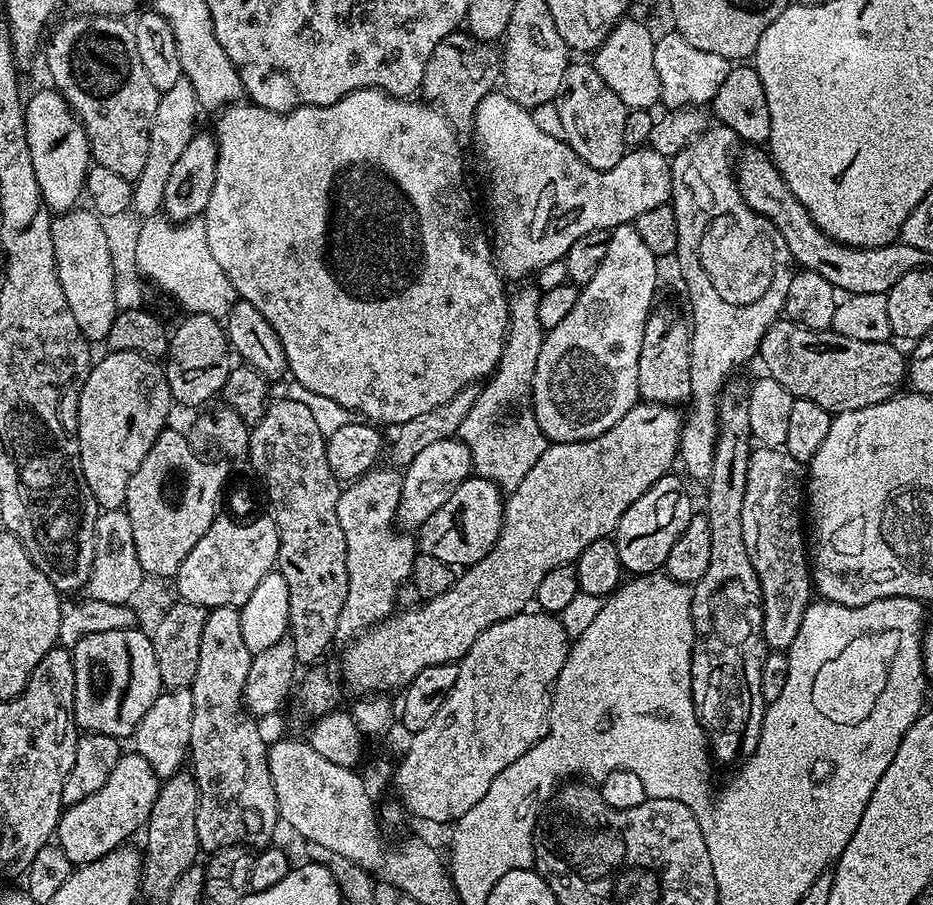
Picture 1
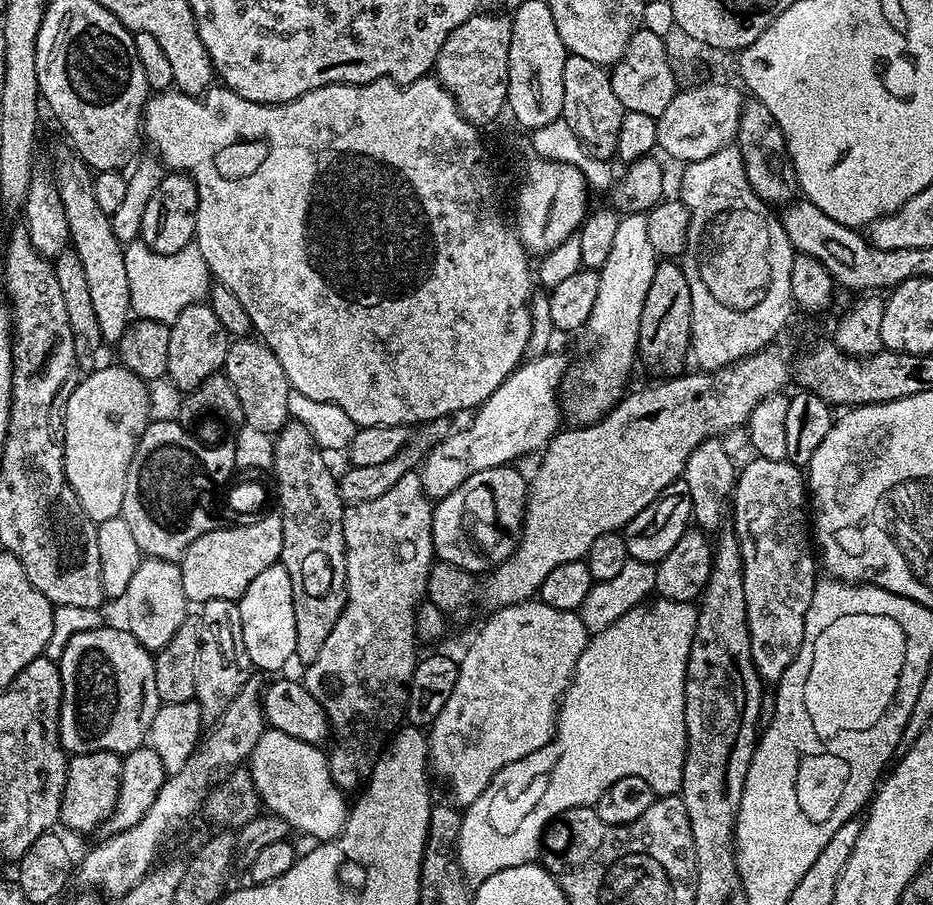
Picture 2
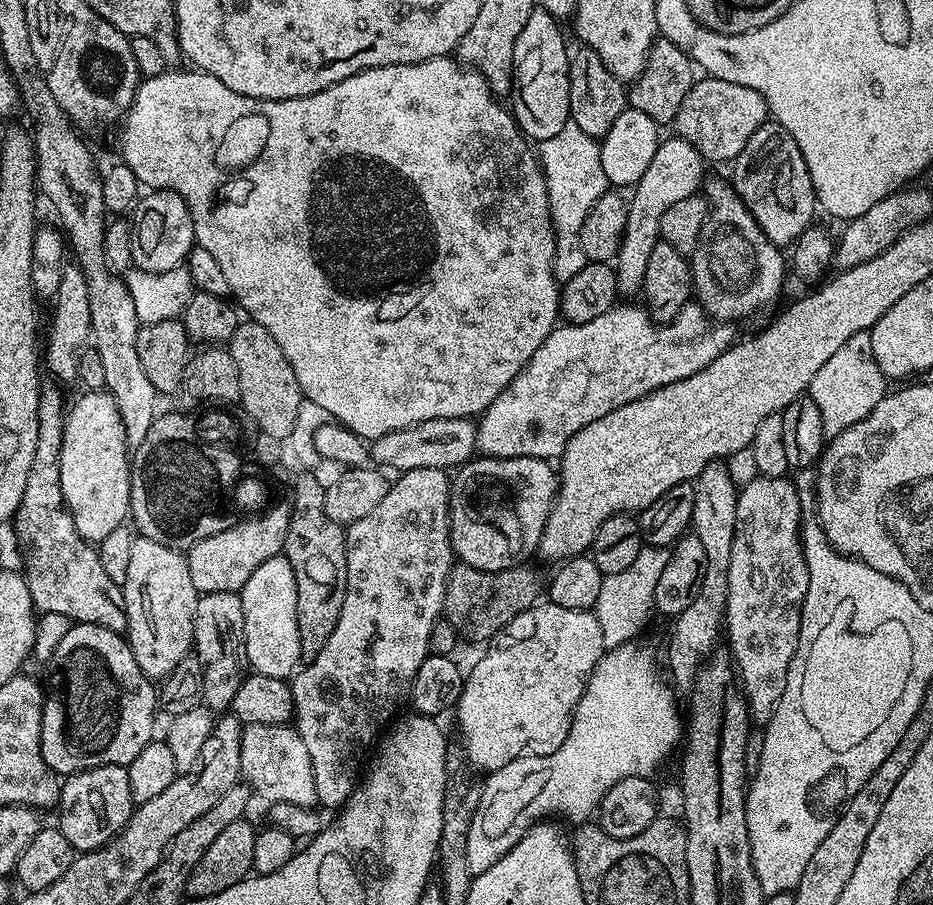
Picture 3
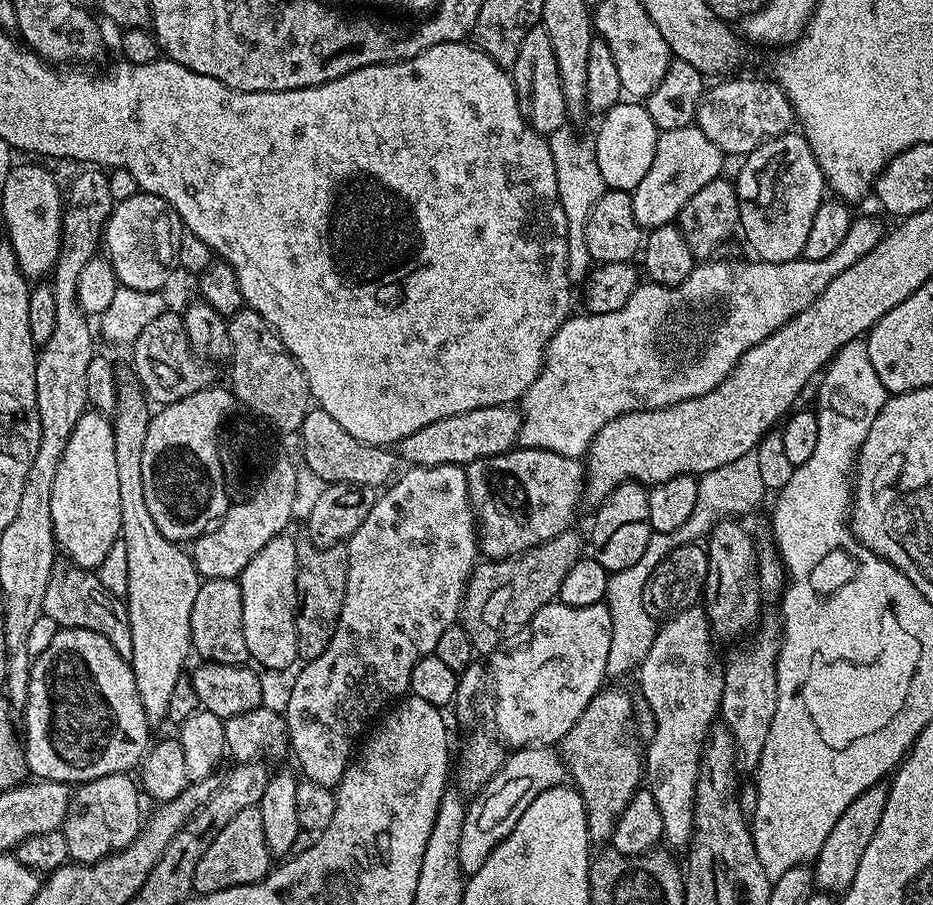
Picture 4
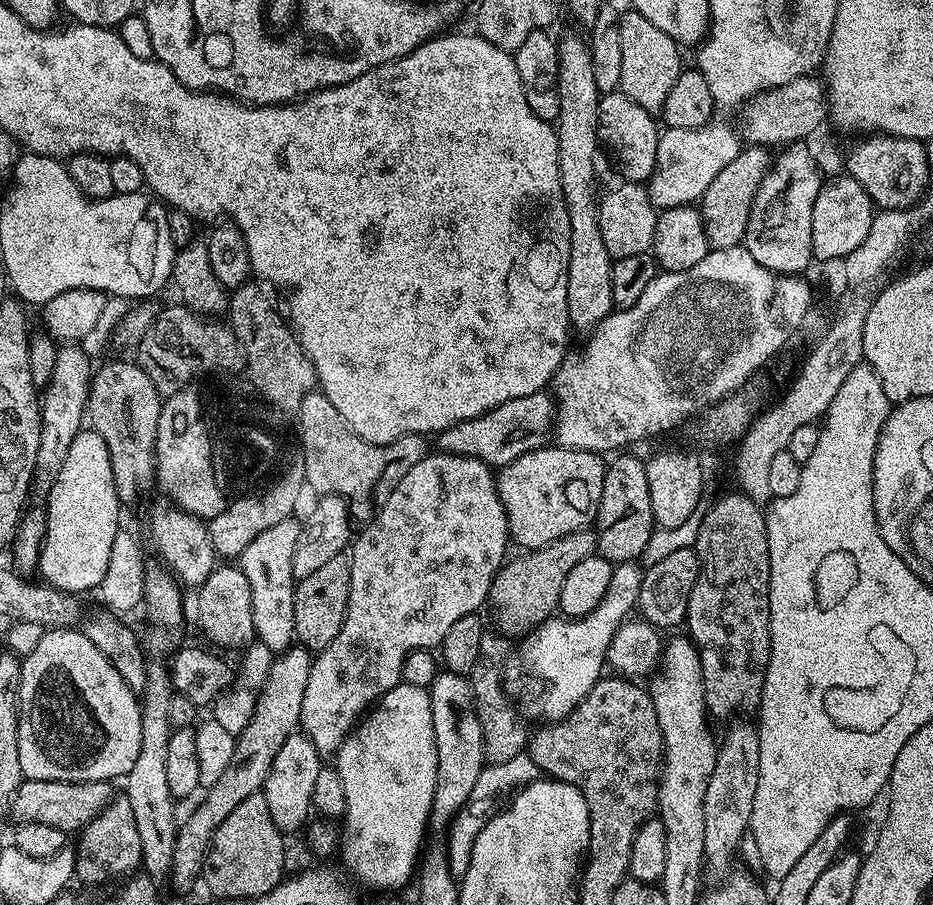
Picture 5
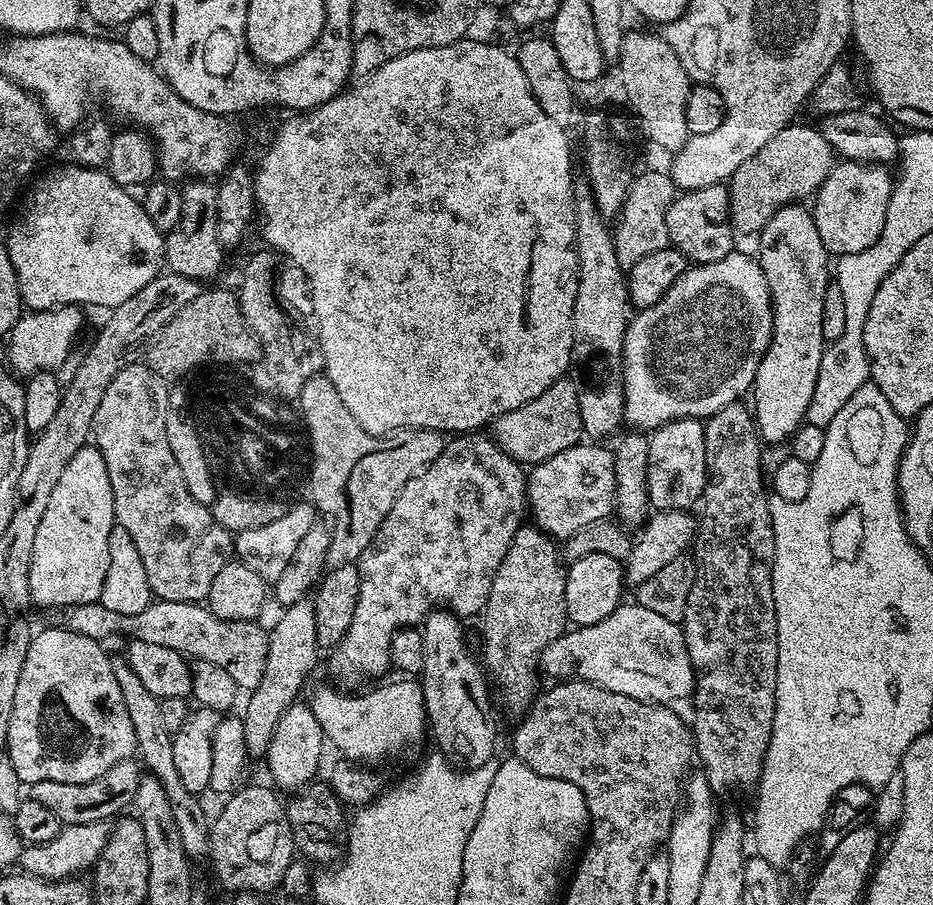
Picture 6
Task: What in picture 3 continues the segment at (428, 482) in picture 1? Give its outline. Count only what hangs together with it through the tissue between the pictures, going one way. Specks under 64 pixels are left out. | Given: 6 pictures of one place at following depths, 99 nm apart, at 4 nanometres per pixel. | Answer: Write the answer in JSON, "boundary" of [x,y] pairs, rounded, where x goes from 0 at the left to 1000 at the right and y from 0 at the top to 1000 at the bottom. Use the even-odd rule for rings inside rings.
{"boundary":[[[749,335],[734,336],[721,354],[707,357],[699,352],[693,339],[667,336],[632,356],[605,356],[593,362],[572,387],[572,396],[513,461],[510,493],[520,505],[571,504],[595,509],[624,471],[650,462],[654,453],[671,444],[751,411],[786,379],[783,361],[765,357]]]}

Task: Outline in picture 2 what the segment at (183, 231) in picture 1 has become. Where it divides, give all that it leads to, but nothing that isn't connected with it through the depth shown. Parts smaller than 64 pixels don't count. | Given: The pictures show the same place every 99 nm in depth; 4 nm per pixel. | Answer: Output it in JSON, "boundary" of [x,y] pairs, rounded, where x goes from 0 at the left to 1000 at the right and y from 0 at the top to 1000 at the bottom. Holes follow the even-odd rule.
{"boundary":[[[143,265],[134,271],[133,288],[136,310],[139,312],[141,343],[149,352],[183,358],[195,343],[218,335],[226,324],[226,301],[217,278],[208,270],[186,281],[174,282],[154,266]]]}

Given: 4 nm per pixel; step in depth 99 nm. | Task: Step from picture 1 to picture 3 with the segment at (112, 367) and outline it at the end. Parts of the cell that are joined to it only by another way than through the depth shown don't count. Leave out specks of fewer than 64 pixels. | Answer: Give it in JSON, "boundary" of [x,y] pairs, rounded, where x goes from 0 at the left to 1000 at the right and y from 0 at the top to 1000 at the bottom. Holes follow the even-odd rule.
{"boundary":[[[94,431],[89,435],[78,446],[76,443],[71,455],[64,494],[64,536],[69,558],[79,572],[84,590],[90,597],[106,599],[138,573],[139,496],[119,435],[114,431]]]}

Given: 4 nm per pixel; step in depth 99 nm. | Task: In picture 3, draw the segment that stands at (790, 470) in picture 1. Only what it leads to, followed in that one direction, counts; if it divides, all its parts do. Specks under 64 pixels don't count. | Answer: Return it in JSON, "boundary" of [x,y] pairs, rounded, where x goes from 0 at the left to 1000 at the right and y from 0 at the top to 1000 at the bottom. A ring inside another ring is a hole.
{"boundary":[[[816,526],[805,530],[803,535],[796,536],[792,540],[789,549],[789,585],[787,586],[787,603],[782,612],[782,630],[780,631],[780,672],[776,675],[776,690],[778,691],[778,707],[780,703],[779,719],[785,726],[785,733],[789,740],[792,755],[795,757],[798,773],[802,775],[802,785],[807,797],[811,801],[822,801],[827,787],[834,780],[838,767],[842,767],[842,745],[847,731],[853,722],[855,705],[857,704],[857,671],[864,661],[864,652],[868,648],[868,636],[862,617],[862,602],[860,600],[860,573],[857,575],[857,551],[860,545],[852,534],[848,535],[848,529],[839,526]]]}

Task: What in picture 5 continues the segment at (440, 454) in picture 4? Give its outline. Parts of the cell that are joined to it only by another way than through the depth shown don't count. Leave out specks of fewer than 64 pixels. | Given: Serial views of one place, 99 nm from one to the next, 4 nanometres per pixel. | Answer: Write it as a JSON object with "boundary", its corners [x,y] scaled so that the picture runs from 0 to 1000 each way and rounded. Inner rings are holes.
{"boundary":[[[586,432],[564,435],[564,440],[547,440],[538,449],[529,449],[512,462],[491,466],[471,478],[471,498],[488,504],[512,506],[519,513],[535,519],[559,502],[584,494],[594,477],[596,443]]]}

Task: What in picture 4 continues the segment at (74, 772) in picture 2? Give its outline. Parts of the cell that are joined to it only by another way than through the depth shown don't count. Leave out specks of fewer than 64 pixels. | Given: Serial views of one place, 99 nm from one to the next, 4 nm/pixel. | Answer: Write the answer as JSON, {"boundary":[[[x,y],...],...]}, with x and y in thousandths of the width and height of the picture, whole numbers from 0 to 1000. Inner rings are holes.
{"boundary":[[[136,853],[114,855],[109,860],[89,863],[77,876],[66,916],[74,951],[100,955],[137,937],[139,930],[144,930],[144,926],[150,923],[152,914],[150,880],[152,875],[147,863]]]}

